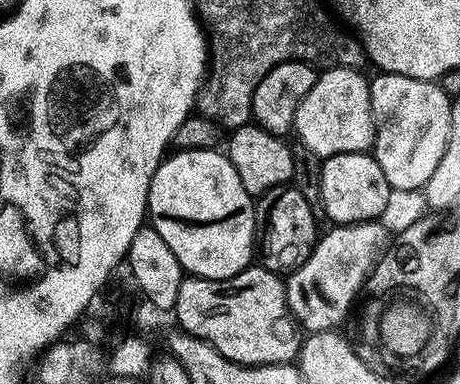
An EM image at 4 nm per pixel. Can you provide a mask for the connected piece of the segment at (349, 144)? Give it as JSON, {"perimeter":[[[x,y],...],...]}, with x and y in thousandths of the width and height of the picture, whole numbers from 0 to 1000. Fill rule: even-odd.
{"perimeter":[[[726,172],[707,180],[689,201],[683,229],[657,260],[643,294],[641,346],[652,346],[661,380],[678,401],[689,401],[689,414],[702,417],[728,401],[765,396],[787,401],[811,388],[817,365],[817,299],[809,294],[809,229],[802,206],[783,195],[780,180],[763,172]]]}

